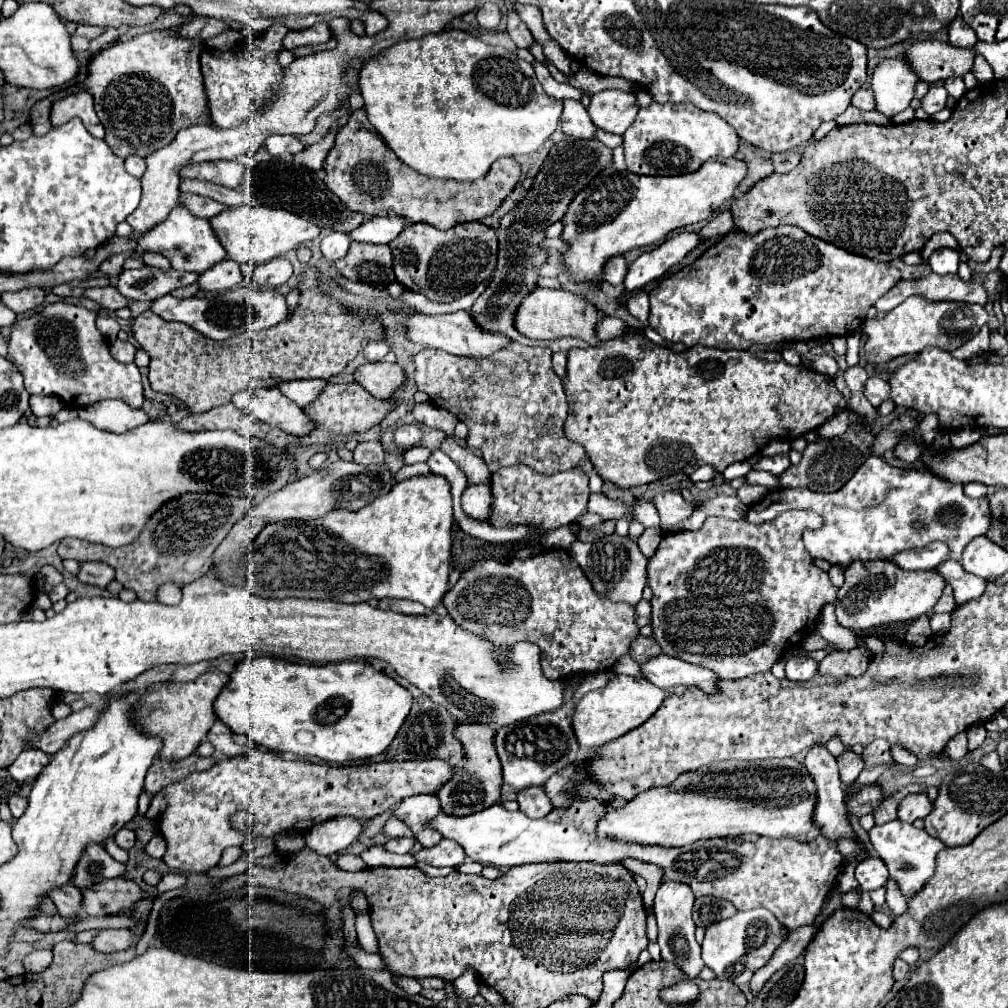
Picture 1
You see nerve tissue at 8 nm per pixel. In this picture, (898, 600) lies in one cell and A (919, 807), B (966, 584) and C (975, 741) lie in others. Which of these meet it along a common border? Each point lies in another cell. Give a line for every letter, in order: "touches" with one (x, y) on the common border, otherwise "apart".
A: apart
B: touches (942, 576)
C: apart

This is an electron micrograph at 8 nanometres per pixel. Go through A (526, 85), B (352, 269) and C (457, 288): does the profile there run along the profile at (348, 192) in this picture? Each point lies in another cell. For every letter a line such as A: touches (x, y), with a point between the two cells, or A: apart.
A: touches (419, 171)
B: apart
C: touches (434, 225)

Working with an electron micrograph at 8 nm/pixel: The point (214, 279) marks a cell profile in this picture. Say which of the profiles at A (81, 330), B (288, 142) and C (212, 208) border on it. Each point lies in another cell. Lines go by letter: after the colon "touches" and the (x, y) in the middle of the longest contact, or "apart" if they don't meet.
A: apart
B: apart
C: apart

